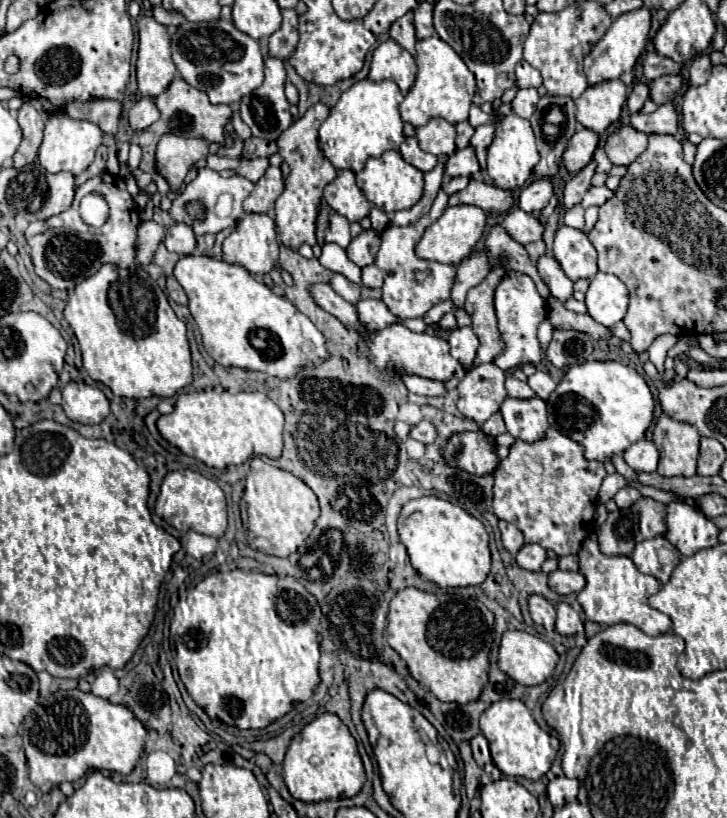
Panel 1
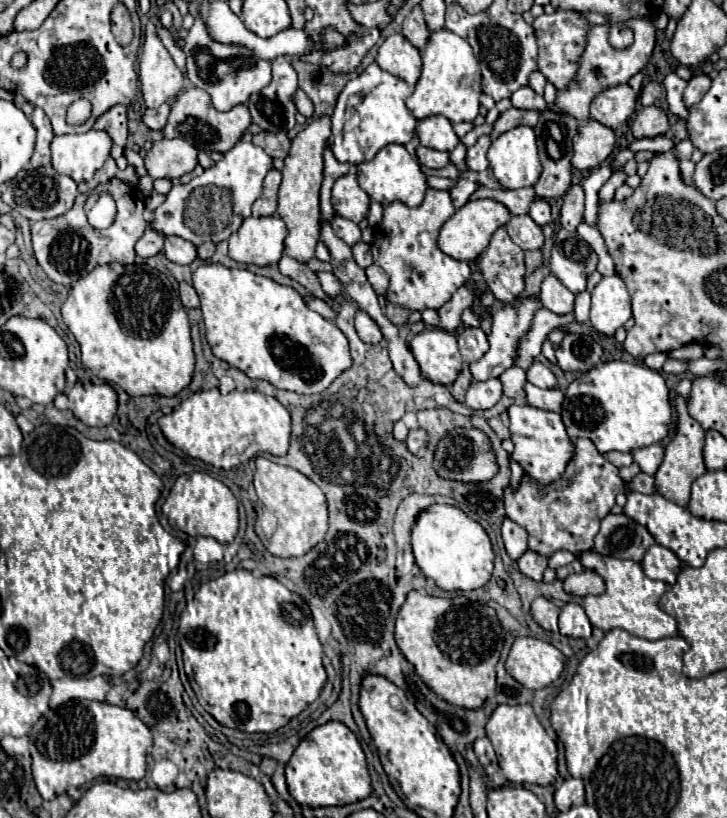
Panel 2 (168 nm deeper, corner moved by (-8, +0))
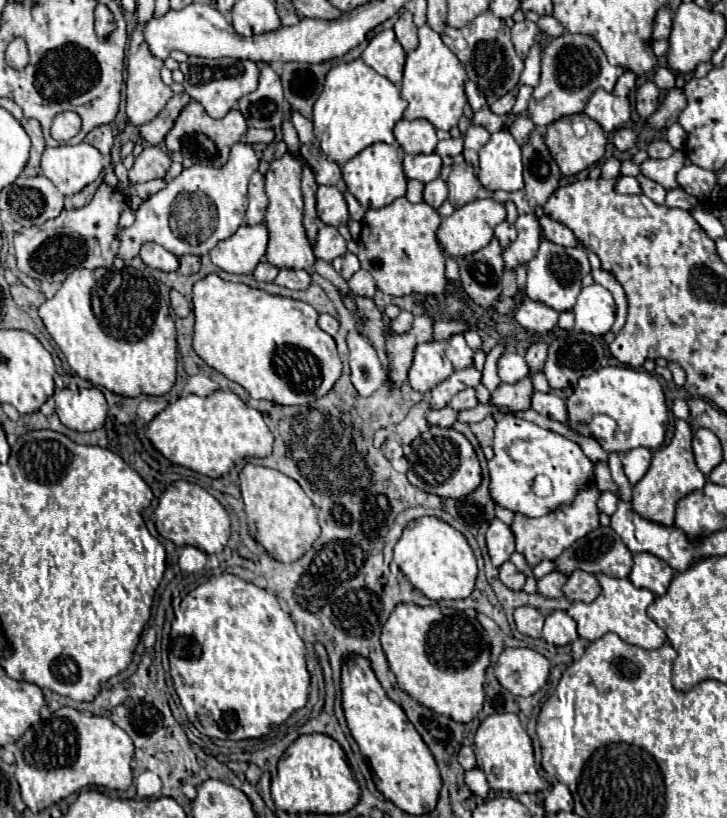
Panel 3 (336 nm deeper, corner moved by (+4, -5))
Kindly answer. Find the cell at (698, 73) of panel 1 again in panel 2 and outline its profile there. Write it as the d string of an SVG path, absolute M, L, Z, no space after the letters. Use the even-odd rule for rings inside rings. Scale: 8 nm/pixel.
M692 76L688 80L688 86L684 90L684 104L690 108L692 104L700 102L700 98L706 94L708 86L710 86L710 78L708 76Z

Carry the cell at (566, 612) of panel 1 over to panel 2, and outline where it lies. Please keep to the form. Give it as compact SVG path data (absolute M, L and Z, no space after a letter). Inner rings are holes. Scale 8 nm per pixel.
M568 602L562 608L558 626L560 626L560 634L570 636L570 638L588 640L590 634L592 634L592 624L590 624L584 608L580 604L574 604L574 602Z

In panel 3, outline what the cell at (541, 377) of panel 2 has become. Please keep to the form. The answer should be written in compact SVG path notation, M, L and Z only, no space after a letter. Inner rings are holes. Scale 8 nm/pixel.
M508 351L498 361L498 375L500 375L502 383L514 385L514 383L518 383L530 375L530 367L528 367L524 357L520 357L514 351Z

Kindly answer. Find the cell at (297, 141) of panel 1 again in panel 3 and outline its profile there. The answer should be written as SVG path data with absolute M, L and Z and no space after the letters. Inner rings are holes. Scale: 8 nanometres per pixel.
M286 151L280 159L274 159L270 163L270 169L266 173L266 195L268 195L268 211L266 211L266 227L270 231L268 251L266 259L268 263L282 267L282 269L306 269L312 271L314 265L314 253L308 243L308 237L304 235L302 227L302 191L300 191L300 177L302 177L302 161Z

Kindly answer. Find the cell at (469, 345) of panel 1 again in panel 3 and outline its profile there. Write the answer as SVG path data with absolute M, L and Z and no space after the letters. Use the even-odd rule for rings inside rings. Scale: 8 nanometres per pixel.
M454 335L450 341L448 341L448 351L446 351L448 359L452 361L454 369L464 369L468 365L472 365L472 357L474 357L474 351L468 347L464 335Z

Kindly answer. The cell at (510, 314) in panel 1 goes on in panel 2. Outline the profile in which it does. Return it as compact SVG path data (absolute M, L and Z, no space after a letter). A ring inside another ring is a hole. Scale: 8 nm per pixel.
M526 298L526 300L520 300L516 306L500 306L494 314L492 314L492 332L488 336L488 344L490 344L490 350L484 354L484 358L480 358L478 362L472 362L466 366L472 382L484 382L488 378L496 378L500 376L506 368L514 366L514 360L516 360L516 354L518 354L518 342L524 338L524 334L528 332L530 324L532 324L532 318L534 318L534 312L540 308L540 298Z

